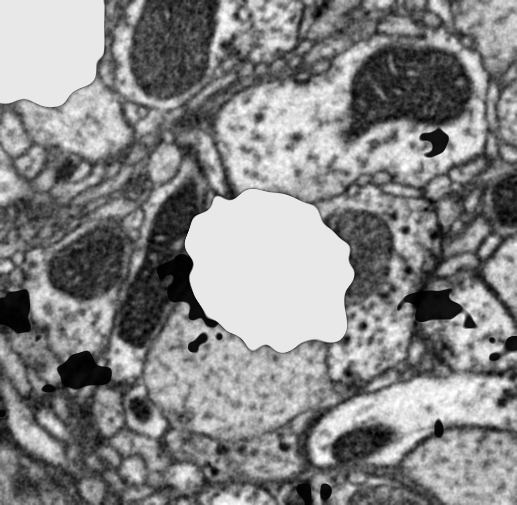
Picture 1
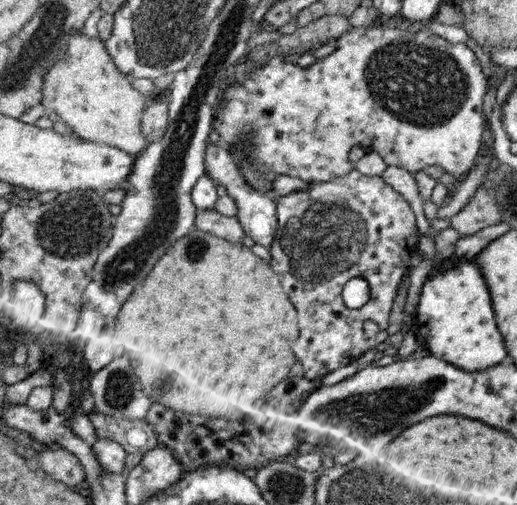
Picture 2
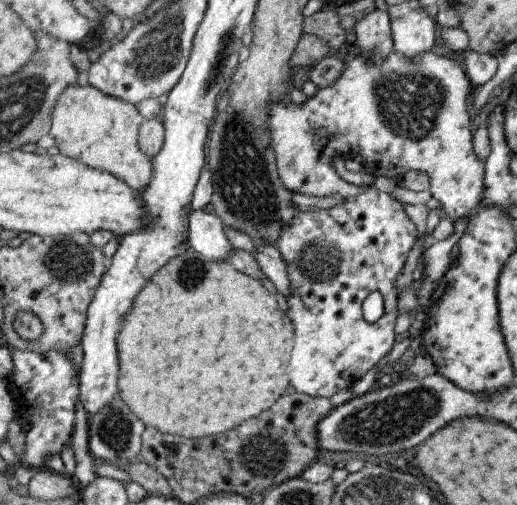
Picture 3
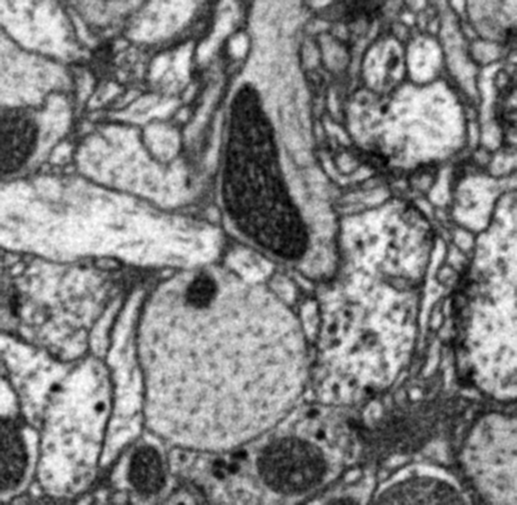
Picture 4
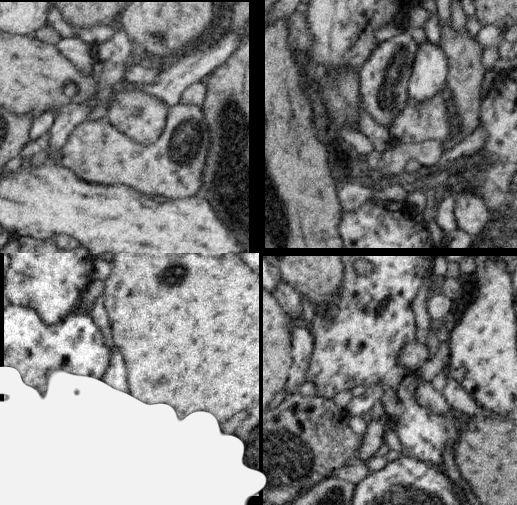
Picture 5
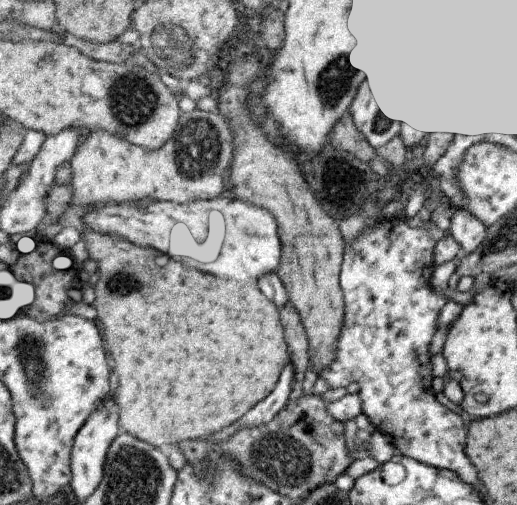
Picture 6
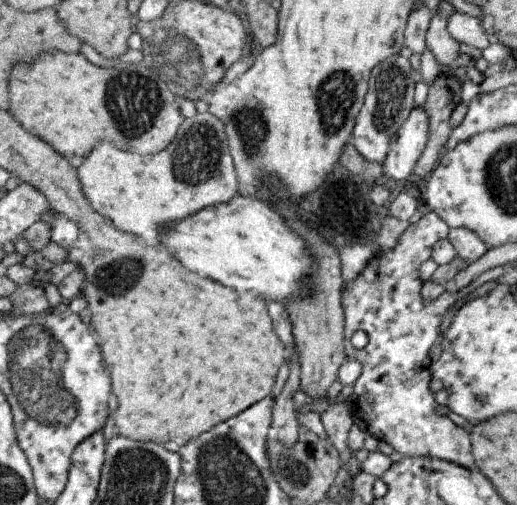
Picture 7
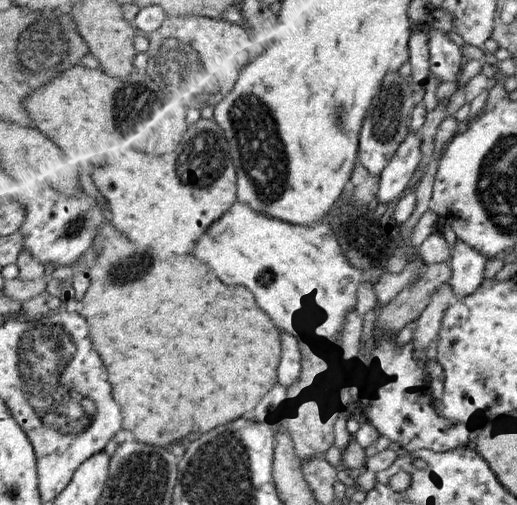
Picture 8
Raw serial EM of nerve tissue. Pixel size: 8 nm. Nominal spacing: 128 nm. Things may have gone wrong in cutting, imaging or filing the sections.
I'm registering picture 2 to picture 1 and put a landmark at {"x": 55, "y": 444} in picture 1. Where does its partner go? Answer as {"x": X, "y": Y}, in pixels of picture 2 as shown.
{"x": 31, "y": 405}

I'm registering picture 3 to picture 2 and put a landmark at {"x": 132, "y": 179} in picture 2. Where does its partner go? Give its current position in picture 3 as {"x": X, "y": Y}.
{"x": 127, "y": 206}

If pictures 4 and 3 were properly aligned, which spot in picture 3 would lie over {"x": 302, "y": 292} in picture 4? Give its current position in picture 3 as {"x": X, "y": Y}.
{"x": 286, "y": 283}

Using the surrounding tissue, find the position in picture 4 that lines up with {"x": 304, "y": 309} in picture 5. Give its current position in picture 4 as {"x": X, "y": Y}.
{"x": 317, "y": 314}

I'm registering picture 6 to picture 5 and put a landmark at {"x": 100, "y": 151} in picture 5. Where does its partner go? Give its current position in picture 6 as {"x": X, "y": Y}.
{"x": 110, "y": 149}

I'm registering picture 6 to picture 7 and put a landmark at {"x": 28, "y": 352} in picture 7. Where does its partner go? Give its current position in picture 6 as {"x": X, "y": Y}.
{"x": 28, "y": 352}

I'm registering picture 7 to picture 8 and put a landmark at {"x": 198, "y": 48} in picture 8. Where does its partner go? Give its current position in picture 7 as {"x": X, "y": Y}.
{"x": 202, "y": 45}

